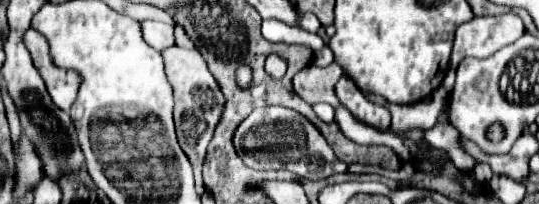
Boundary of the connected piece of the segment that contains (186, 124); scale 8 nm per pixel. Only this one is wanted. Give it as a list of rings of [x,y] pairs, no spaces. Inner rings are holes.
[[[175,27],[175,43],[173,47],[167,47],[161,51],[163,63],[165,63],[165,75],[173,87],[173,97],[175,97],[175,109],[173,109],[173,119],[175,119],[175,129],[177,129],[177,139],[185,155],[189,157],[193,171],[195,171],[195,183],[203,181],[201,179],[201,165],[205,159],[205,149],[207,143],[211,141],[213,129],[221,117],[221,89],[215,83],[213,75],[207,69],[205,59],[197,49],[181,49],[185,43],[191,45],[191,39],[185,35],[181,27]]]

